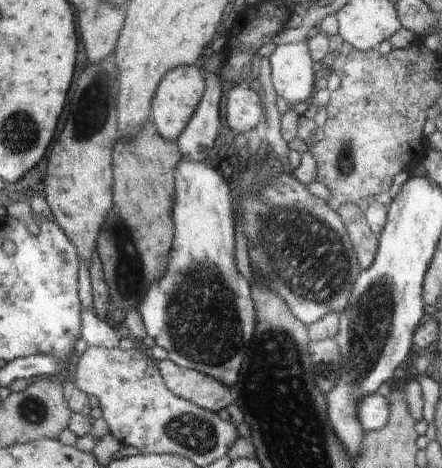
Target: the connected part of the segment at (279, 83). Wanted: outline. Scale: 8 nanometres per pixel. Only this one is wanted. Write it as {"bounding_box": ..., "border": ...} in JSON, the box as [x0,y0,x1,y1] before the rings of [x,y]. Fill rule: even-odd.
{"bounding_box":[269,40,314,107],"border":[[[306,40],[278,44],[269,56],[275,93],[294,107],[308,104],[314,87],[311,53],[306,44]]]}

